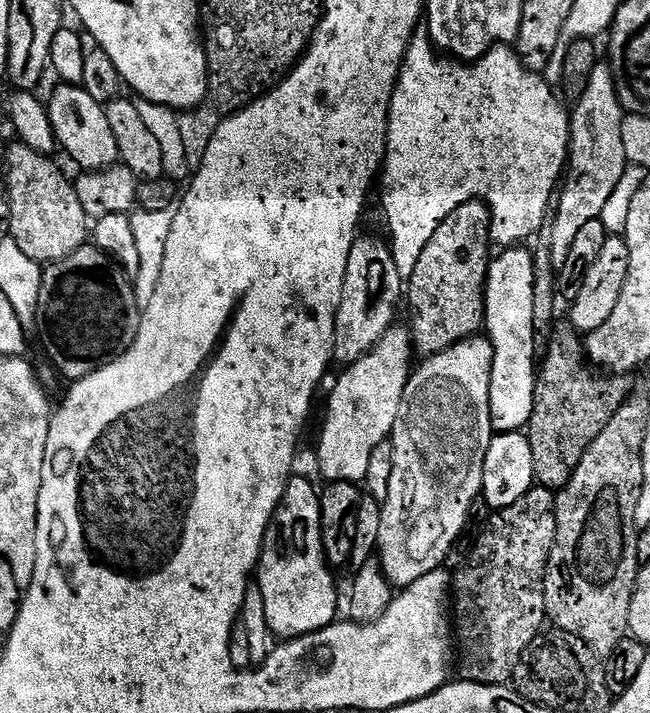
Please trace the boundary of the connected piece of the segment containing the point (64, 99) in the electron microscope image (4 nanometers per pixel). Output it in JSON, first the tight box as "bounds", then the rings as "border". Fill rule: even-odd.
{"bounds":[46,83,120,172],"border":[[[57,83],[52,97],[47,97],[46,107],[52,129],[56,135],[56,143],[80,168],[88,172],[100,172],[112,163],[119,161],[120,150],[114,138],[114,130],[110,130],[110,122],[105,105],[101,101],[90,98],[88,91],[79,84]]]}

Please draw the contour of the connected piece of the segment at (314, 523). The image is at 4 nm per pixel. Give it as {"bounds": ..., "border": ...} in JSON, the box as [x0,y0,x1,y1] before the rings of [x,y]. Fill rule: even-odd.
{"bounds":[258,475,342,638],"border":[[[293,475],[288,481],[280,505],[272,516],[268,532],[264,535],[264,549],[260,552],[258,565],[258,586],[262,590],[262,602],[266,606],[266,622],[273,637],[295,638],[330,626],[337,619],[336,607],[342,600],[336,597],[336,580],[328,559],[324,556],[324,535],[322,534],[322,510],[320,492],[306,477]]]}

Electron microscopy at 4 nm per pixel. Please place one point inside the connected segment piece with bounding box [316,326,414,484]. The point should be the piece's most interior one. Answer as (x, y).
(363, 407)

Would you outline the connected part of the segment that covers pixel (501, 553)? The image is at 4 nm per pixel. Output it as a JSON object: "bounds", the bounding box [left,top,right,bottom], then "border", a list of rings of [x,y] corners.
{"bounds":[454,486,556,685],"border":[[[534,486],[514,506],[501,508],[484,528],[476,549],[468,556],[464,569],[454,576],[454,636],[458,641],[458,668],[470,684],[507,685],[516,667],[532,647],[546,624],[544,574],[552,547],[556,544],[556,497],[553,489]]]}

